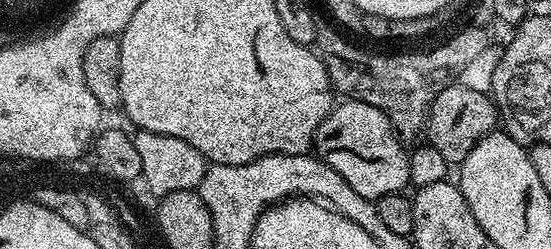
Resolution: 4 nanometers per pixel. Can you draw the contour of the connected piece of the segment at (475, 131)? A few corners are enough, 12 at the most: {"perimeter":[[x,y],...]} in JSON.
{"perimeter":[[460,83],[433,99],[426,140],[458,166],[497,125],[494,100]]}

